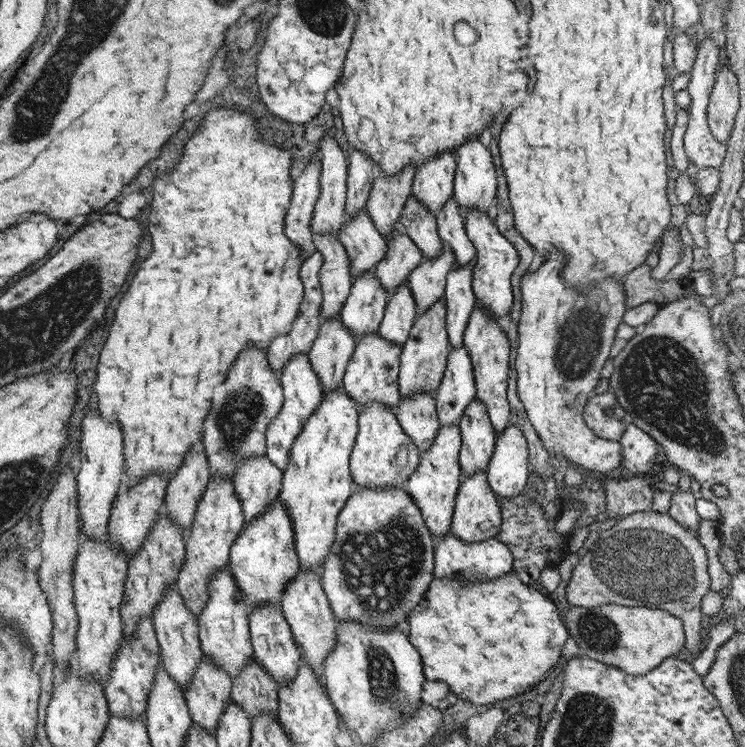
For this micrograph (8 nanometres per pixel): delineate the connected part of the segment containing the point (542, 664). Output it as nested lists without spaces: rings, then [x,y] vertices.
[[[513,572],[497,580],[475,584],[433,578],[431,586],[427,586],[425,600],[407,614],[409,642],[421,654],[423,674],[427,680],[445,682],[453,694],[471,704],[495,704],[527,692],[539,680],[545,680],[549,674],[547,670],[559,662],[561,646],[569,630],[565,630],[565,622],[559,618],[561,612],[557,612],[555,606],[557,604],[545,600],[541,592],[523,584]]]

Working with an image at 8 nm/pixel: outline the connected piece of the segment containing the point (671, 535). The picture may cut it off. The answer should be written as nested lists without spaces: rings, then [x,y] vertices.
[[[637,512],[619,518],[613,528],[599,532],[591,552],[573,568],[565,588],[571,606],[599,608],[603,604],[665,610],[683,620],[685,652],[699,658],[709,644],[709,618],[703,616],[703,598],[711,590],[711,558],[695,532],[679,528],[667,514]]]

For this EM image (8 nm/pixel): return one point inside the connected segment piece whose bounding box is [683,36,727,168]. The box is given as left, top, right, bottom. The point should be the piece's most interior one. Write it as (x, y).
(702, 149)

